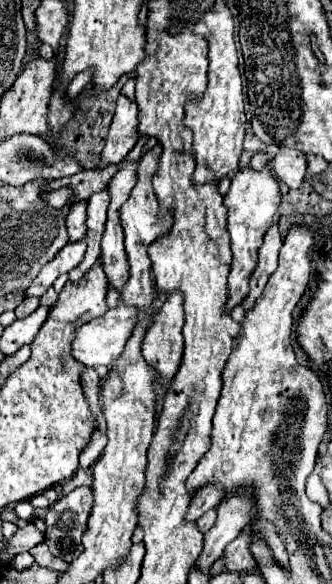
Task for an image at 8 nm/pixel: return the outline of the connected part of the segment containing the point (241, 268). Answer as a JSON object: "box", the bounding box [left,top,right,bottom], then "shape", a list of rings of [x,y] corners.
{"box":[224,162,282,308],"shape":[[[270,162],[264,166],[264,170],[252,170],[250,166],[246,166],[244,170],[238,170],[232,176],[230,190],[224,196],[224,204],[228,208],[228,228],[226,230],[230,234],[230,244],[232,244],[232,270],[228,276],[228,286],[230,286],[228,308],[234,308],[248,294],[248,276],[256,268],[258,248],[262,246],[266,228],[278,222],[276,216],[282,204],[282,192],[280,192],[278,180],[272,174]]]}

